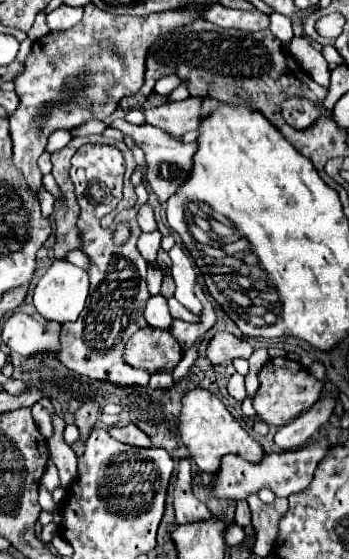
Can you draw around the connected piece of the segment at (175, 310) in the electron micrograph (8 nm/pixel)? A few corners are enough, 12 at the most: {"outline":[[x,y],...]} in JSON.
{"outline":[[175,297],[168,299],[169,312],[173,319],[197,323],[194,315]]}

